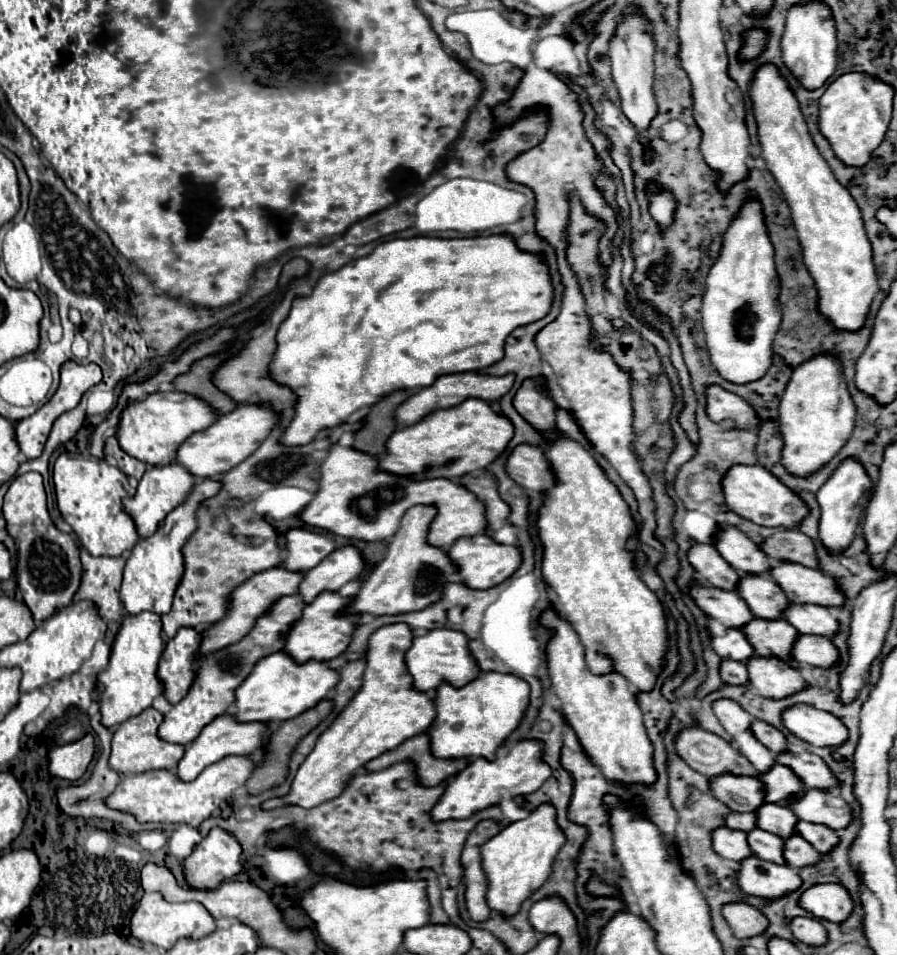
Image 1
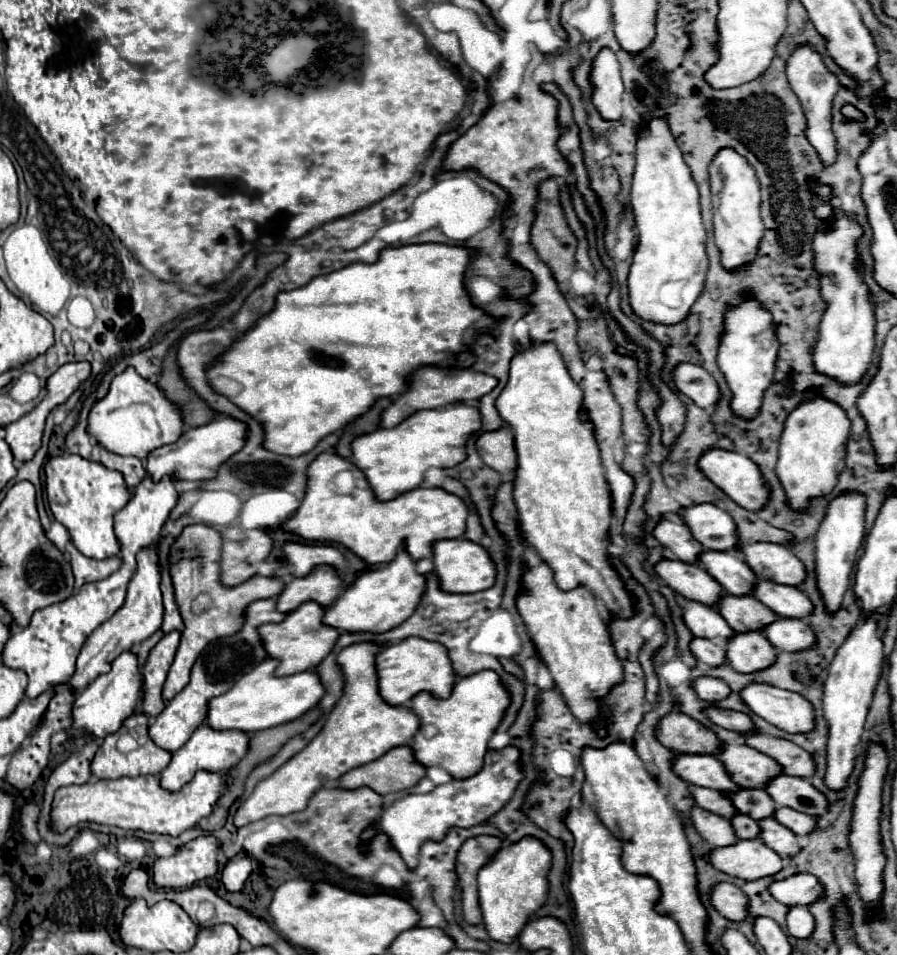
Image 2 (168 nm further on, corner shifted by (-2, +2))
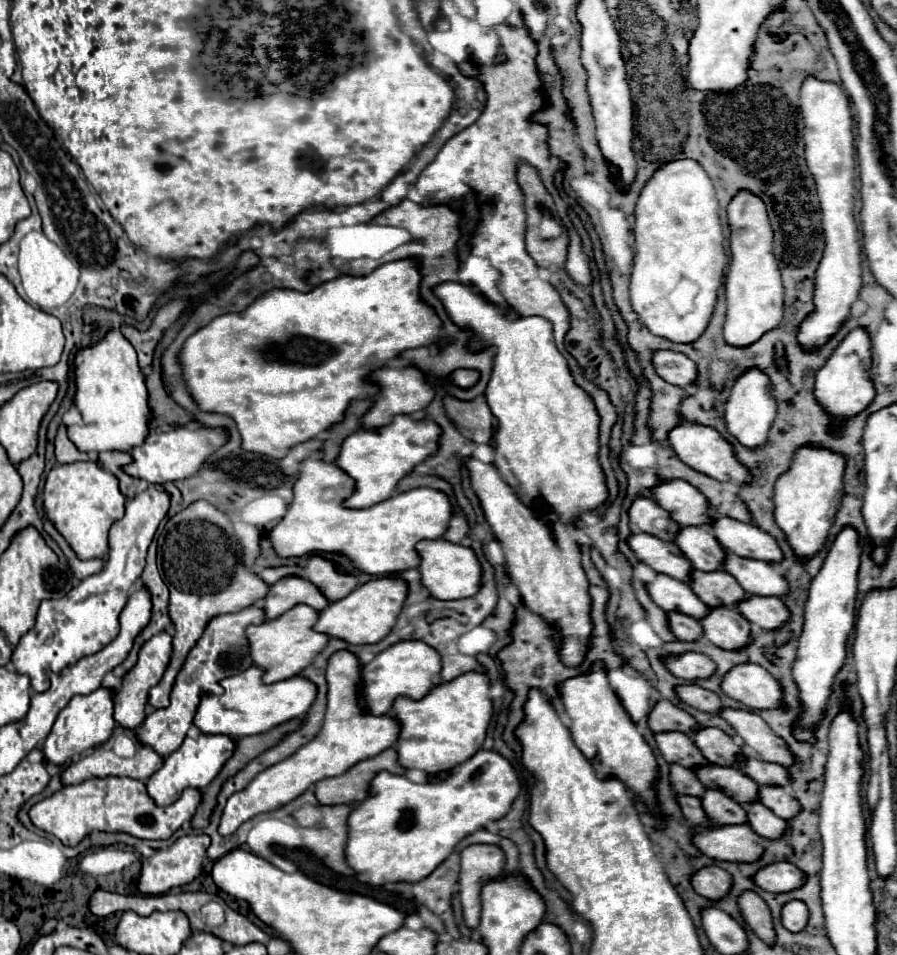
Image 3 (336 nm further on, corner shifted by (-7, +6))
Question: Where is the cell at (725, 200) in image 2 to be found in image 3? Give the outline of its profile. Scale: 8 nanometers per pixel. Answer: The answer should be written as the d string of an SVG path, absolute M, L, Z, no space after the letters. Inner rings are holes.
M740 189L726 207L730 223L730 269L726 273L726 305L728 317L724 323L724 337L730 345L750 345L762 333L776 327L782 319L784 291L780 269L772 253L772 227L764 201L750 191Z

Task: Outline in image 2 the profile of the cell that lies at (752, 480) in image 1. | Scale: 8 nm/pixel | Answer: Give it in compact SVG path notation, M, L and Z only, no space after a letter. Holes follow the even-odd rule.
M709 447L707 451L701 453L697 467L705 473L707 479L711 479L725 495L729 495L741 507L749 511L759 511L759 507L767 503L767 487L763 487L763 479L759 479L759 467L755 467L755 463L749 457L745 457L743 453Z

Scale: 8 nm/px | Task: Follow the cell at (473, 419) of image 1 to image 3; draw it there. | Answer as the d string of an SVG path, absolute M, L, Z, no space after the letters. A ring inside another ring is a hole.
M396 415L392 423L378 429L358 429L344 439L340 459L336 465L356 481L356 491L344 501L346 507L362 509L386 501L396 491L402 477L406 477L416 465L420 465L432 451L436 451L440 439L440 427L428 423L428 419L416 421L412 415Z

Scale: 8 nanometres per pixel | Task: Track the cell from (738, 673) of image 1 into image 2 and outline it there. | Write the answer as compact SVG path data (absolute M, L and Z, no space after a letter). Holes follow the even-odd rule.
M693 637L689 643L689 649L693 653L693 657L697 657L697 661L715 667L719 663L723 663L723 645L715 643L713 639L705 639L705 637Z

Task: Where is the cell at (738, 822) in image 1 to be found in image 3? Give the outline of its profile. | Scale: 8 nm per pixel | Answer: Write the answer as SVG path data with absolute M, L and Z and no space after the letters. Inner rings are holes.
M672 765L670 781L672 781L672 787L678 795L700 797L706 791L706 787L698 781L698 775L692 769L686 769L686 767L680 767L680 765Z

